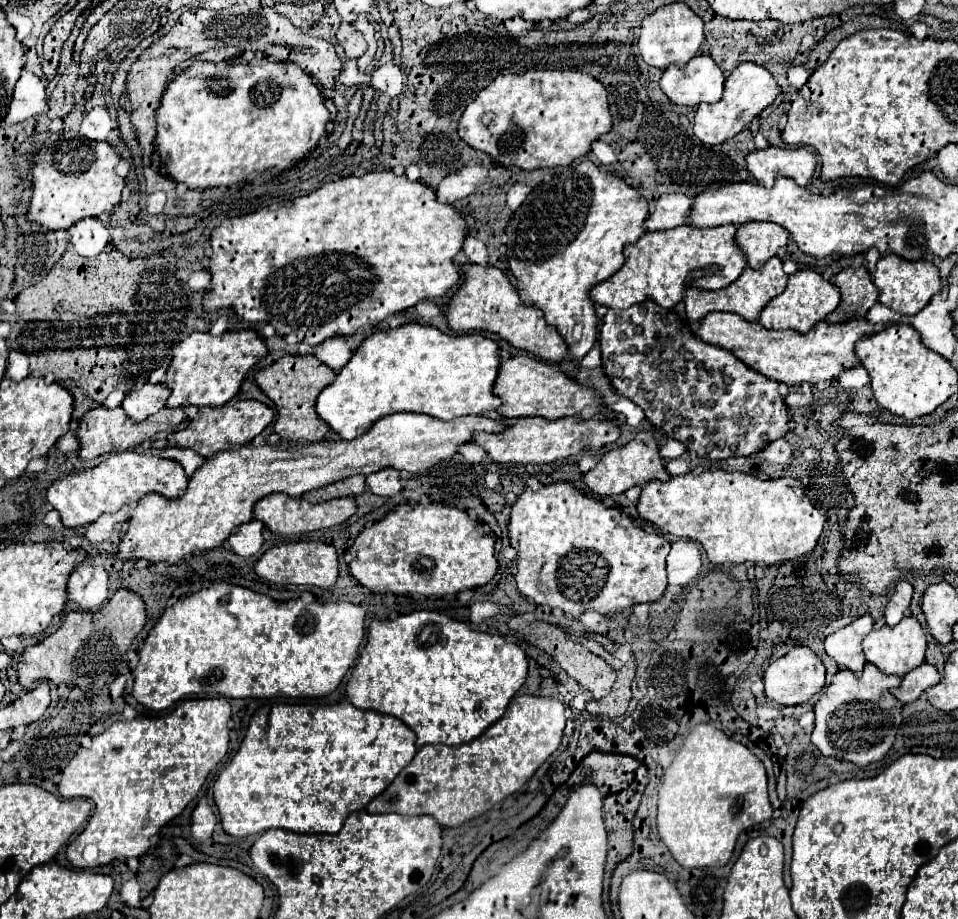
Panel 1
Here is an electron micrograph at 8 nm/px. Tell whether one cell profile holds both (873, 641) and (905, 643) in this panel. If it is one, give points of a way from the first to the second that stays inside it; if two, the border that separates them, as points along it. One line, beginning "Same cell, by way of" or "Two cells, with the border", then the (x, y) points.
Same cell, by way of (889, 639)

